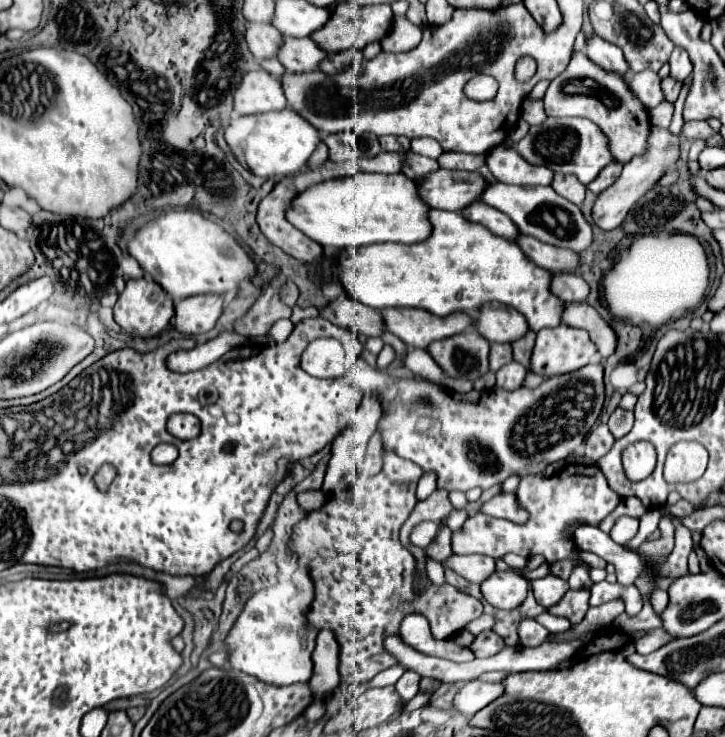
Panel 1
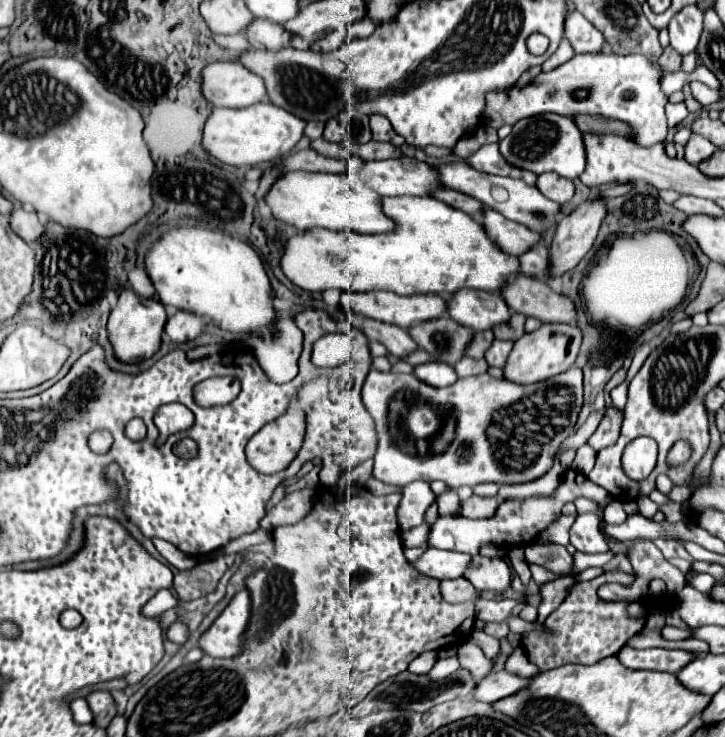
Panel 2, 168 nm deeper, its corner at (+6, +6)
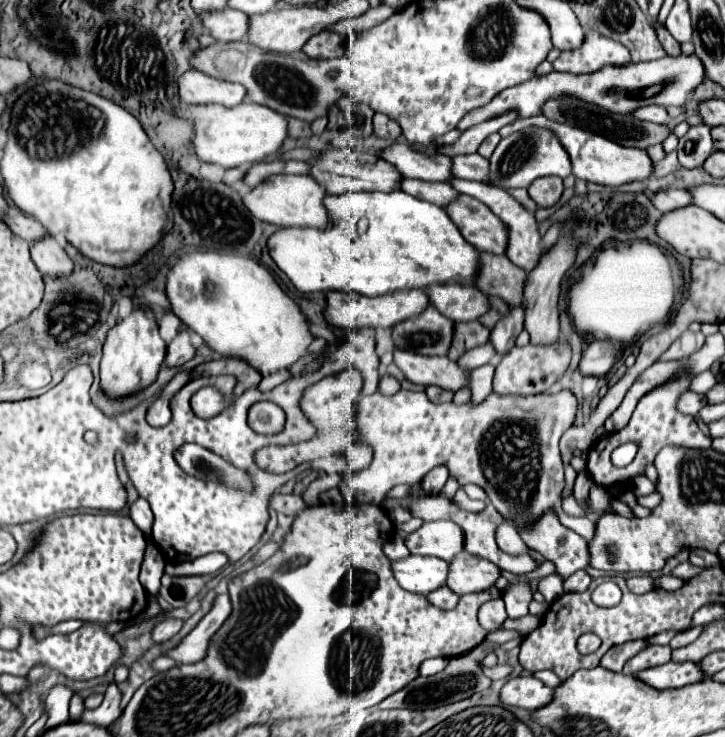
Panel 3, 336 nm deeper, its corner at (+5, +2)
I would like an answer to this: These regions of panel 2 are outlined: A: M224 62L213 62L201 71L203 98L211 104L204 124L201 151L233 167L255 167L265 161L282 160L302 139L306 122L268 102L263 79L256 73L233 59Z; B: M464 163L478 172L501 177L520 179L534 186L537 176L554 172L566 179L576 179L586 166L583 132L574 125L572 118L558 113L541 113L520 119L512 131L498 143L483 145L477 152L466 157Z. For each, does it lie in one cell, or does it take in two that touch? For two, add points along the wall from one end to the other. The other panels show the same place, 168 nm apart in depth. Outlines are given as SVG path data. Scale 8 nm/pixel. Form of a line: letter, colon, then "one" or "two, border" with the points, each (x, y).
A: two, border (266, 101), (255, 102), (242, 107), (211, 107)
B: two, border (498, 143), (498, 152), (508, 162), (518, 168), (530, 170), (537, 175)

